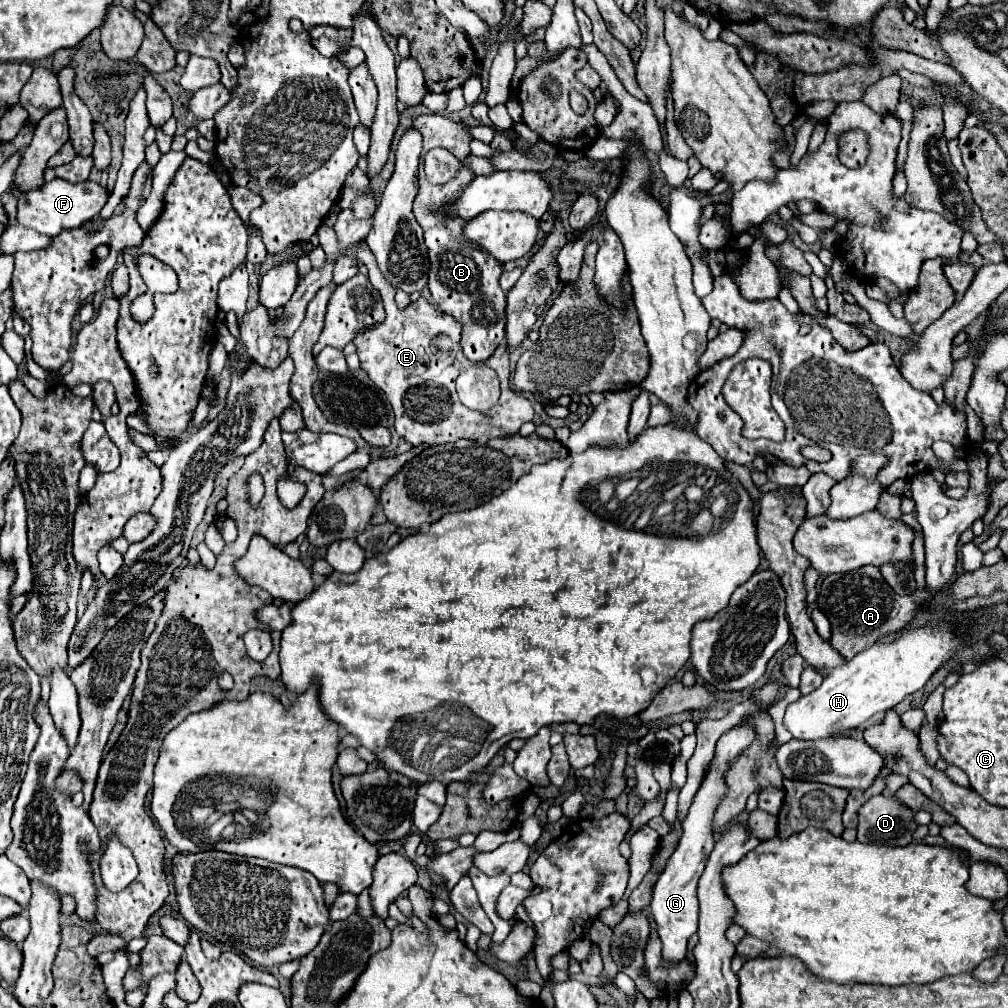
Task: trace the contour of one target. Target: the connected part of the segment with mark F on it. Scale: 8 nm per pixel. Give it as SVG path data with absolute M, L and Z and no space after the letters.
M54 178L52 182L44 184L40 190L26 192L18 198L18 222L34 228L46 236L58 236L58 232L62 228L78 228L84 222L98 216L98 212L106 204L108 196L110 196L110 192L92 180L72 184L62 178Z

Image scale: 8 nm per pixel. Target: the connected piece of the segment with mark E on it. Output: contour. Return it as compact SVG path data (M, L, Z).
M364 240L358 246L358 260L368 268L368 278L372 286L378 286L380 298L386 308L386 320L370 330L364 330L362 336L354 338L360 356L360 368L368 378L386 394L394 410L394 428L400 438L412 446L434 446L442 442L456 442L460 438L476 440L480 436L502 438L506 434L516 434L524 422L534 418L534 408L530 400L516 392L510 384L510 360L508 346L500 344L492 358L484 364L494 368L500 380L500 400L490 412L472 412L456 396L456 376L462 368L468 368L468 358L460 346L462 324L452 316L446 316L442 310L432 306L426 298L418 298L406 310L398 310L394 302L394 290L390 284L384 284L380 270L376 266L374 254Z

